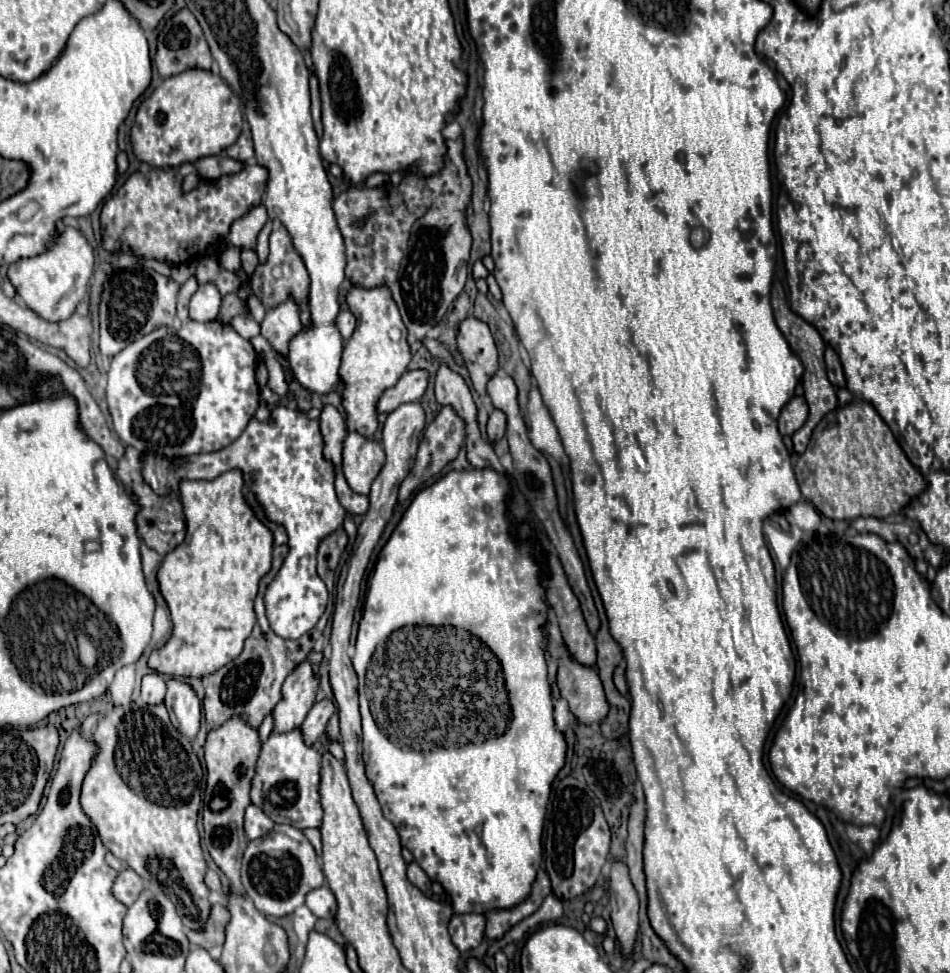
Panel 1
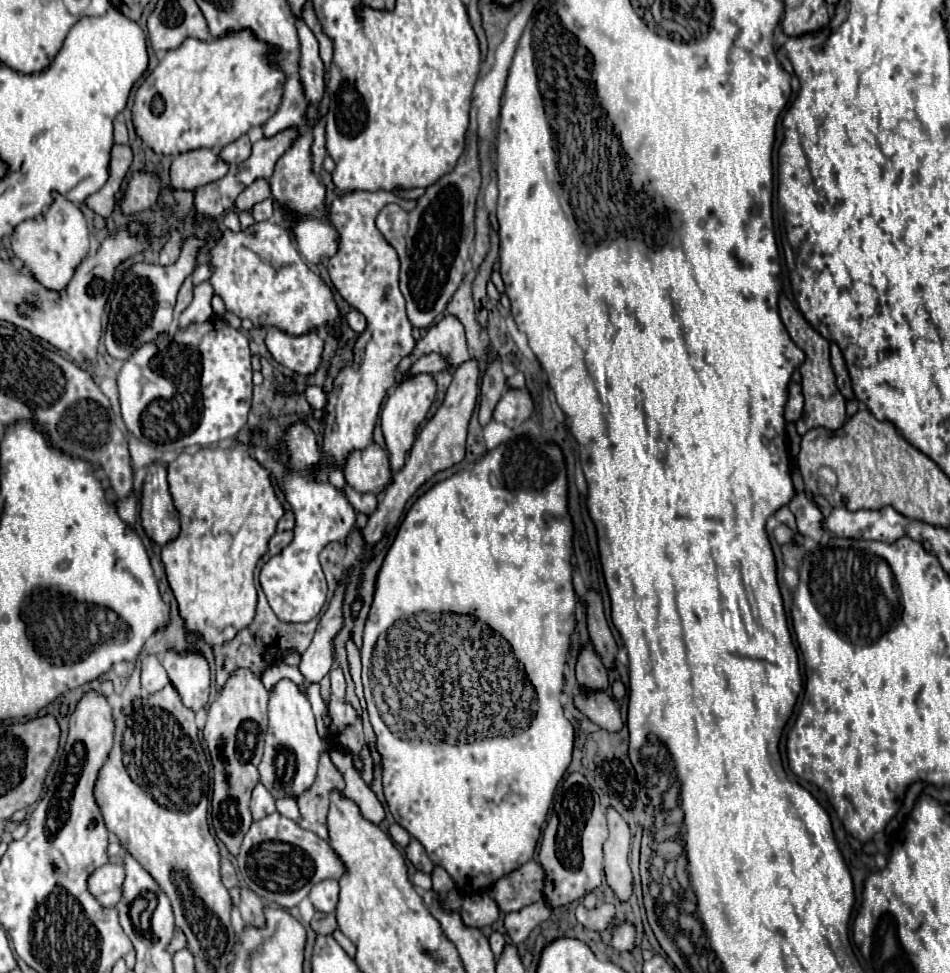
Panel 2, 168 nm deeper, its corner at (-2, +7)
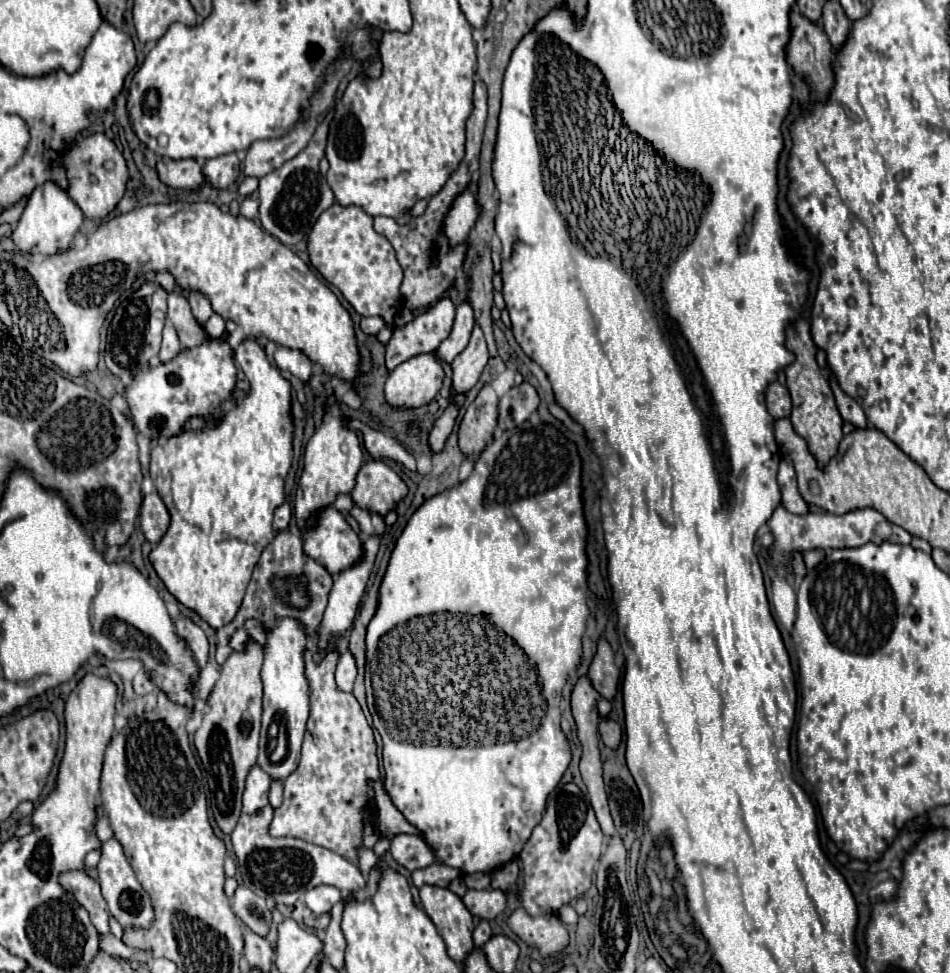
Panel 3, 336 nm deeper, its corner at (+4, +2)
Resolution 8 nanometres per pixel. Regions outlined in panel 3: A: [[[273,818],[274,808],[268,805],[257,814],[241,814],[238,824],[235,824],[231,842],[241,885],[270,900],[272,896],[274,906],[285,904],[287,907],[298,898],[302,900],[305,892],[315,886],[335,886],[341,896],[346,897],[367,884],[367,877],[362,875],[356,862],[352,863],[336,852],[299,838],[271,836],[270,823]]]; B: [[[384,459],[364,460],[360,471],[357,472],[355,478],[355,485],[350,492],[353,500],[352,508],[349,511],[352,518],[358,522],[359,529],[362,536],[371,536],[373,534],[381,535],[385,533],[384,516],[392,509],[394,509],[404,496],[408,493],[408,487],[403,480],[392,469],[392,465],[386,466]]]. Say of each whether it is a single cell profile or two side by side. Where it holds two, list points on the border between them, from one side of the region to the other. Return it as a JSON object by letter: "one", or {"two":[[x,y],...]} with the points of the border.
{"A":"one","B":{"two":[[353,504],[356,503],[361,507],[375,511],[383,517]]}}

